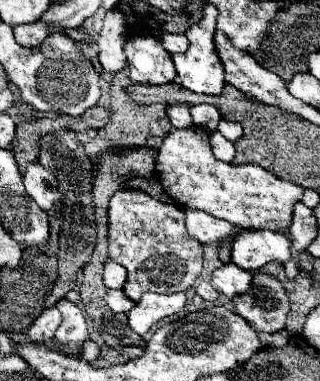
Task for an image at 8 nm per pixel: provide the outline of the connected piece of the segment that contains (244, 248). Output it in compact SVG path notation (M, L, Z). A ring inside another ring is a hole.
M270 230L240 232L230 244L232 262L246 270L258 270L264 264L276 260L284 264L290 258L290 236L274 234Z

